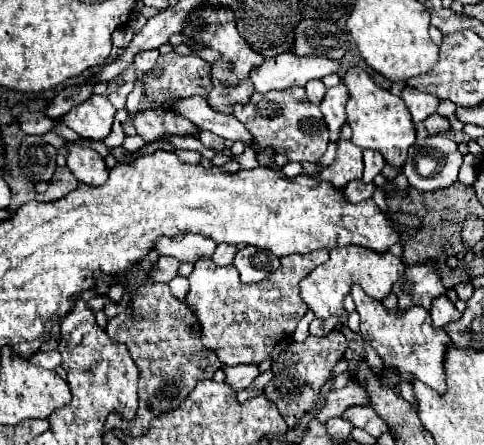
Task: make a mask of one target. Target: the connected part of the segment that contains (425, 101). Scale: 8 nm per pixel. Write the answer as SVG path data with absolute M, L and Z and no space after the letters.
M404 86L402 90L402 100L406 102L410 114L412 114L412 122L418 124L422 122L426 116L434 114L436 112L436 106L438 106L438 98L432 96L432 94L424 94L424 92L418 92L416 88L412 86Z

